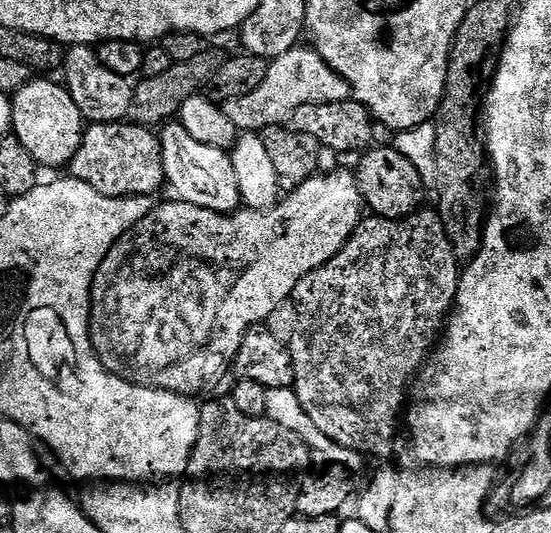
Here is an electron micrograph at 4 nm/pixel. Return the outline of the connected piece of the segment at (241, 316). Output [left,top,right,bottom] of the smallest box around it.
[151,170,363,397]

